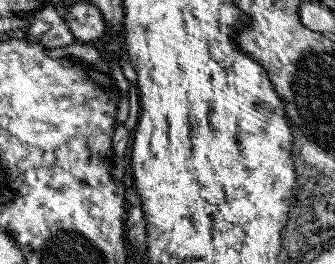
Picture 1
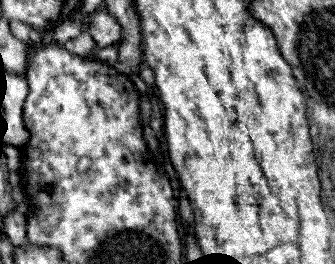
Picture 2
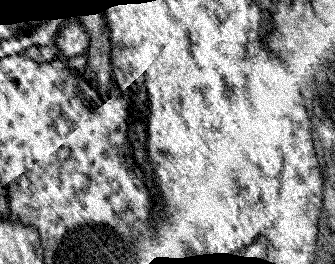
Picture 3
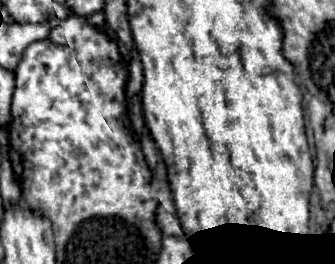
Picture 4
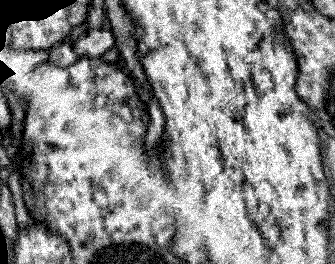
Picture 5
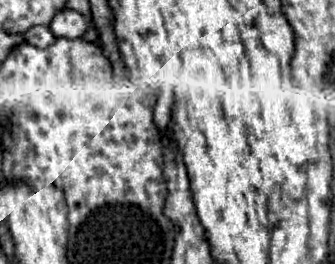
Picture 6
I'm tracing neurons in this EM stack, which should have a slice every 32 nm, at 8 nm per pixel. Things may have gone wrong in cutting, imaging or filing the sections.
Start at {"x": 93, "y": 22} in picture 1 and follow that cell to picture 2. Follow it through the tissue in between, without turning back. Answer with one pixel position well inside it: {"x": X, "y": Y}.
{"x": 104, "y": 29}

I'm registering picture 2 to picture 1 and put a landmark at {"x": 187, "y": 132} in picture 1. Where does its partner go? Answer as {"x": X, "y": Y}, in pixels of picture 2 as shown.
{"x": 228, "y": 127}

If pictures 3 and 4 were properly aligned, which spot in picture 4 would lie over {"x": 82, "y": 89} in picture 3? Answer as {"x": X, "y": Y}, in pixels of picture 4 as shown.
{"x": 102, "y": 46}

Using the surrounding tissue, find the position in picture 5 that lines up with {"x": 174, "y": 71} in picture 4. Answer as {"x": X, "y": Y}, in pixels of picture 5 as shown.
{"x": 194, "y": 110}

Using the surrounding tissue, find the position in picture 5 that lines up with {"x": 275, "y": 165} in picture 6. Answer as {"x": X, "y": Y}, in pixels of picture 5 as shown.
{"x": 270, "y": 190}

